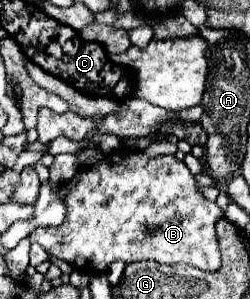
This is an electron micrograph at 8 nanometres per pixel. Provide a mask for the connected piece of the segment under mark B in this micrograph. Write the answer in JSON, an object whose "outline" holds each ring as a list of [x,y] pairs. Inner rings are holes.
{"outline":[[[120,149],[104,155],[100,163],[76,175],[76,187],[64,197],[68,205],[68,217],[60,227],[38,227],[28,239],[46,249],[48,255],[70,263],[80,273],[104,273],[114,261],[134,263],[134,261],[156,261],[162,265],[186,263],[202,271],[216,271],[220,267],[218,239],[214,223],[224,217],[220,207],[208,201],[196,185],[190,169],[178,161],[174,155],[160,155],[154,159],[144,157],[136,149]]]}

